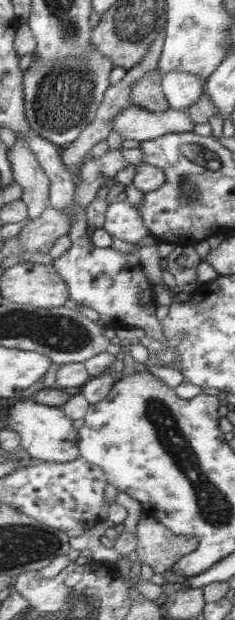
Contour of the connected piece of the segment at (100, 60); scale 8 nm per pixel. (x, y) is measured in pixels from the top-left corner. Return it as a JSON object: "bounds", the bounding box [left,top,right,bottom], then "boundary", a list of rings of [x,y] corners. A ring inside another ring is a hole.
{"bounds":[23,45,113,148],"boundary":[[[93,45],[84,56],[73,58],[68,62],[64,59],[33,60],[23,73],[23,117],[29,130],[60,148],[73,142],[79,136],[79,132],[95,118],[97,108],[103,100],[103,94],[110,86],[108,76],[111,68],[113,68],[111,60],[105,58]]]}

